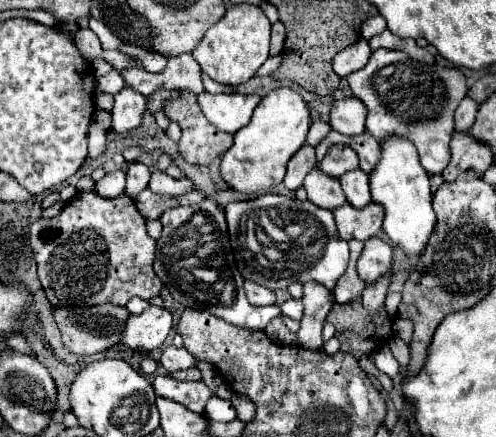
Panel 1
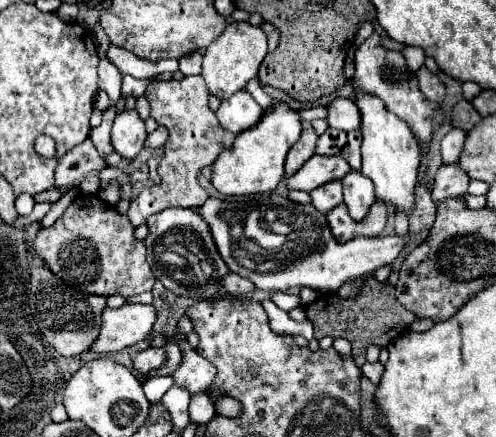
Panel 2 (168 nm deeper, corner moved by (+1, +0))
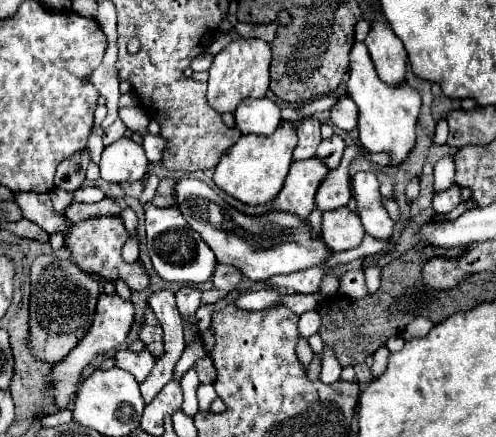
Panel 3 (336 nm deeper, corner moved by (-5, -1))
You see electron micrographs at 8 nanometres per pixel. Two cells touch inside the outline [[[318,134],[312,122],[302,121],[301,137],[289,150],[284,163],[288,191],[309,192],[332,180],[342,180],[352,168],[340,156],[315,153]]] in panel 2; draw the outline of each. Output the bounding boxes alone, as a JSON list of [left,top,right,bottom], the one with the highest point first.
[[284,121,318,176],[284,155,352,192]]

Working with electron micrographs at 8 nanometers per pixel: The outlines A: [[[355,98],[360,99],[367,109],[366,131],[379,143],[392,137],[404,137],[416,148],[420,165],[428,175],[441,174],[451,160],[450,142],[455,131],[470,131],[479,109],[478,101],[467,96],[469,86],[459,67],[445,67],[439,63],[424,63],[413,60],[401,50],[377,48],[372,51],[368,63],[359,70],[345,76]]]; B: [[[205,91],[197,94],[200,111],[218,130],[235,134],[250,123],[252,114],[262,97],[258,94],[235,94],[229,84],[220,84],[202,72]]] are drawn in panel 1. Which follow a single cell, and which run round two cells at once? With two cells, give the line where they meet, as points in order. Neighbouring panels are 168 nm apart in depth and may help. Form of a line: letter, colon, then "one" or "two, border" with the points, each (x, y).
A: two, border (466, 94), (461, 99), (454, 113), (455, 130)
B: two, border (205, 91), (219, 92), (233, 93)

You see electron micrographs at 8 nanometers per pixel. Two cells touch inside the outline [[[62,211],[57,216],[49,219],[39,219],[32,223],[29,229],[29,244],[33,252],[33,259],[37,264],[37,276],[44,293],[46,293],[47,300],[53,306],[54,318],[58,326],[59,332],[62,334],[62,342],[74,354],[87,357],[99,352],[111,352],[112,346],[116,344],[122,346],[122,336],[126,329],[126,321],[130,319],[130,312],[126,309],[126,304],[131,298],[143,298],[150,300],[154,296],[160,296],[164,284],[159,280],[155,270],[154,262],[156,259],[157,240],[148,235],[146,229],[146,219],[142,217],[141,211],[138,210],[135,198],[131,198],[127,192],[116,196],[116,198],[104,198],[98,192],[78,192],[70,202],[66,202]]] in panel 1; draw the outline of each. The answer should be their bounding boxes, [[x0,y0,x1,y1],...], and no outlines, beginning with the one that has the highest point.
[[29,191,164,308],[53,304,130,357]]

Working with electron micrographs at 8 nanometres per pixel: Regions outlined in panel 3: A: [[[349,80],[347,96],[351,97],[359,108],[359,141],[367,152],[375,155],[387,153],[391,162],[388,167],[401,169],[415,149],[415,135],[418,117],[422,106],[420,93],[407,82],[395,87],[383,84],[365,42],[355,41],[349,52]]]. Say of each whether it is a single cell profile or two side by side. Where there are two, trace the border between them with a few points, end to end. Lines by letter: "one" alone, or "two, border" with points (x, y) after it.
A: one

